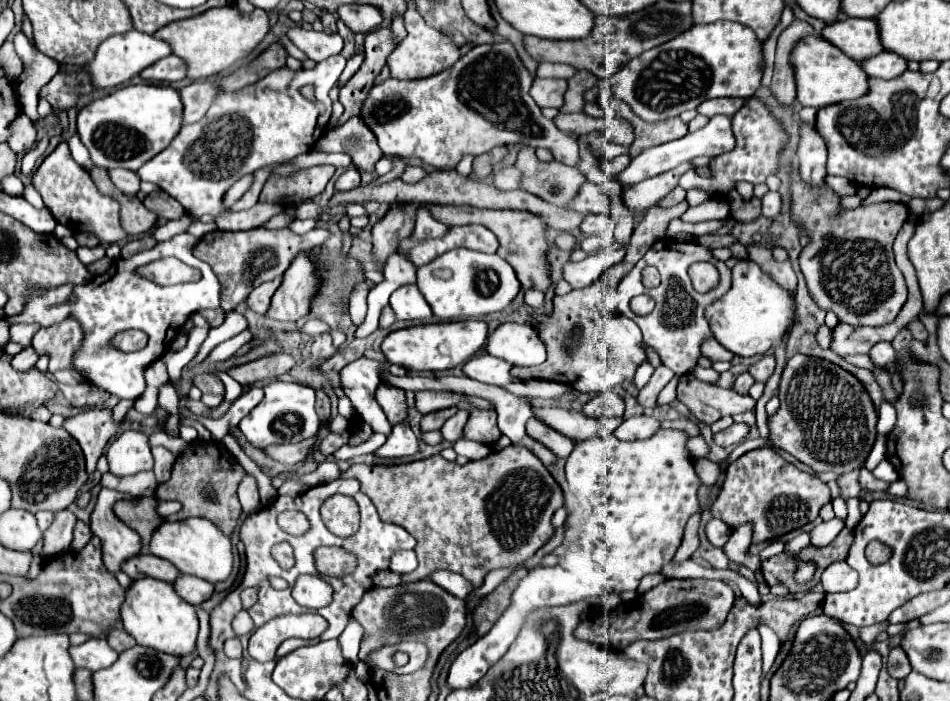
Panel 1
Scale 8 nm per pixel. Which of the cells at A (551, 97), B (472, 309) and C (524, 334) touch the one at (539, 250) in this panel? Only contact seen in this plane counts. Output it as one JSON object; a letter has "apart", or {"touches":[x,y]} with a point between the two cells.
{"A":"apart","B":{"touches":[511,267]},"C":"apart"}

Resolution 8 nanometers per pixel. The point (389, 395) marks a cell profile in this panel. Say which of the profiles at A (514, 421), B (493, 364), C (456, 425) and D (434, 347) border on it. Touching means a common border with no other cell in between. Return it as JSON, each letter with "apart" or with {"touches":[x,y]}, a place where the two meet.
{"A":{"touches":[396,386]},"B":"apart","C":"apart","D":"apart"}

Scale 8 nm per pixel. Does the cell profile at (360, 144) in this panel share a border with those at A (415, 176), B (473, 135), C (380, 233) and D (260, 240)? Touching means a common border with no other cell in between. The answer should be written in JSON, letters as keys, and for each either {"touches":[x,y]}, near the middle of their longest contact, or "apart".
{"A":"apart","B":{"touches":[373,133]},"C":"apart","D":"apart"}

